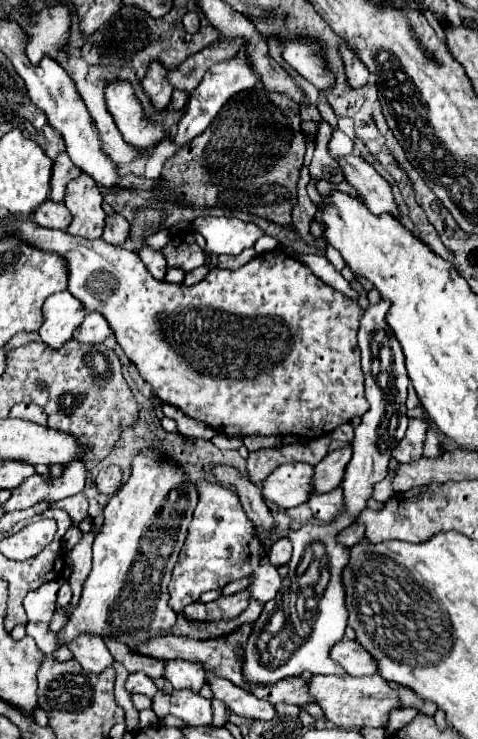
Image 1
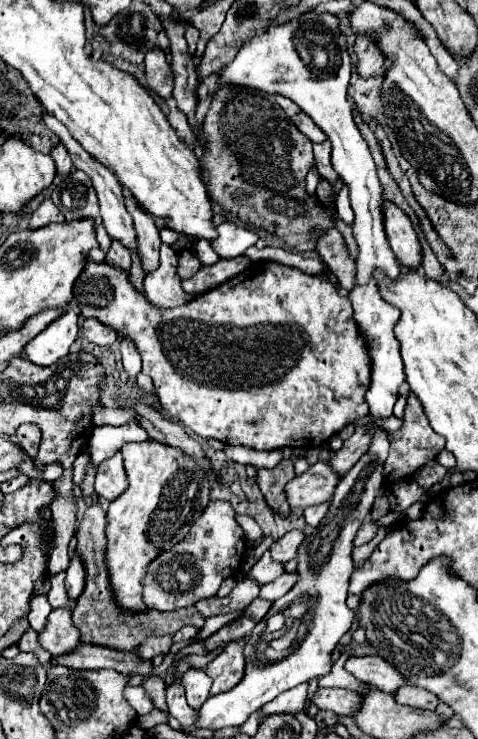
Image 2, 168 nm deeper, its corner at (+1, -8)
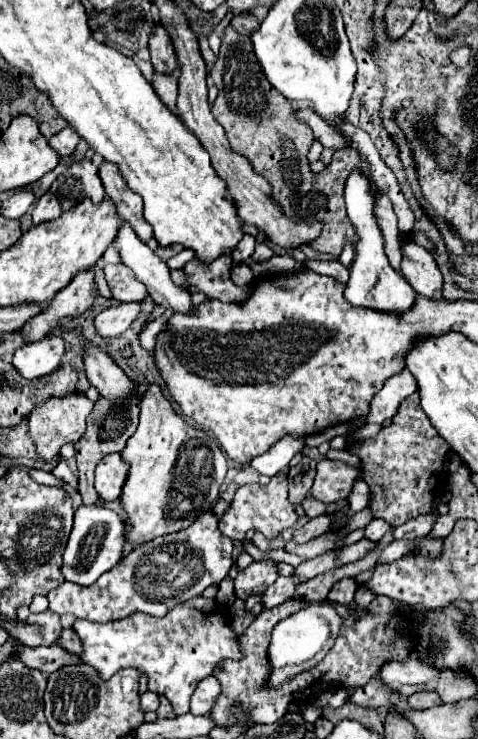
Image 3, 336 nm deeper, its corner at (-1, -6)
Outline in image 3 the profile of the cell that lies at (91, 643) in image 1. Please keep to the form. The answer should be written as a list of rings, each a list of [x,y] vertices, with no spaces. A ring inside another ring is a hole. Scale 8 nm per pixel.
[[[49,610],[31,614],[25,622],[17,620],[17,624],[5,624],[5,628],[25,646],[51,646],[59,640],[59,632],[63,632],[63,626],[59,626],[59,614]]]

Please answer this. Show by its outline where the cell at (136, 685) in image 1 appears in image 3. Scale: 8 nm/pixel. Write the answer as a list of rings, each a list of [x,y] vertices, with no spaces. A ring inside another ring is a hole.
[[[147,690],[147,692],[141,694],[141,710],[143,710],[143,712],[157,710],[157,706],[159,706],[159,696],[157,696],[155,692]]]

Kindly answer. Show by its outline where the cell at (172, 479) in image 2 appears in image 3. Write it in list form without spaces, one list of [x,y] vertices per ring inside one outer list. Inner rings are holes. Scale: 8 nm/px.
[[[149,386],[141,398],[141,416],[137,432],[127,440],[125,450],[121,452],[123,460],[129,464],[127,482],[121,492],[121,506],[127,512],[127,542],[133,548],[139,548],[151,542],[157,536],[173,534],[191,526],[191,522],[201,516],[201,512],[209,512],[219,498],[219,486],[227,474],[225,454],[219,442],[207,432],[189,426],[181,416],[175,414],[169,400],[161,394],[157,386]]]

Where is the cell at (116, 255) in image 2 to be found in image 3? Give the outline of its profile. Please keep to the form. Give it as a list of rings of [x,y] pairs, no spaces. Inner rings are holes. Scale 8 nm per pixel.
[[[107,264],[105,278],[113,298],[121,302],[141,302],[147,296],[147,288],[123,264]]]

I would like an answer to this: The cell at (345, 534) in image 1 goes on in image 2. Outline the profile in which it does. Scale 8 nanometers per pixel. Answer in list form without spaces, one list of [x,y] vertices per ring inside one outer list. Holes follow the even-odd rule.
[[[365,520],[365,524],[361,524],[361,528],[359,528],[359,532],[357,532],[357,536],[355,536],[353,544],[355,544],[355,546],[361,546],[361,544],[365,544],[365,542],[373,540],[373,538],[375,538],[375,534],[377,534],[377,528],[379,528],[379,526],[377,526],[375,522]]]

